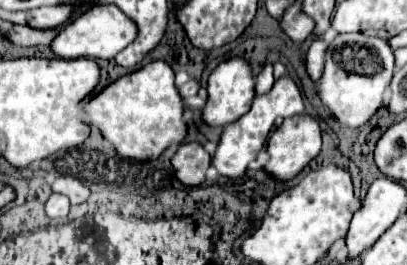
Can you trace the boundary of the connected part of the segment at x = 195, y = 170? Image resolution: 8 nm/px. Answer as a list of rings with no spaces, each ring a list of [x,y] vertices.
[[[185,142],[171,158],[175,178],[185,186],[199,186],[205,180],[205,170],[211,164],[211,156],[199,142]]]

